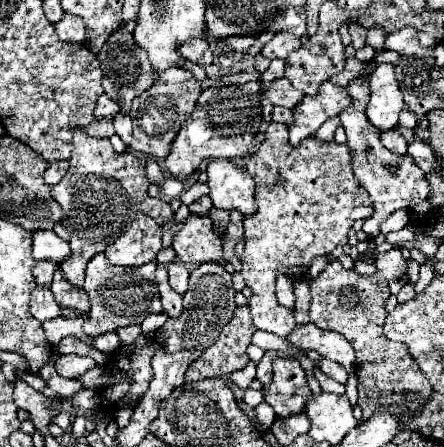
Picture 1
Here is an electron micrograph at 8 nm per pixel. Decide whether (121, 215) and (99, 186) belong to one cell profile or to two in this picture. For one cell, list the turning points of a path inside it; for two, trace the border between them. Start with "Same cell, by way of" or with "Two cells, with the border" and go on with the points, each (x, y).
Same cell, by way of (115, 196)

